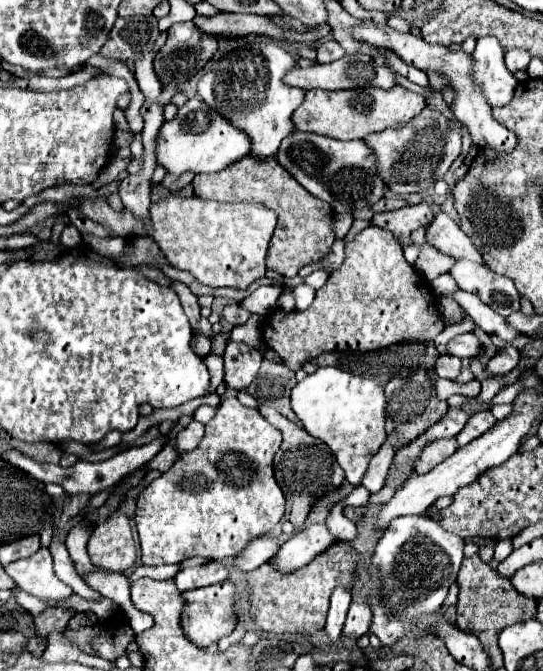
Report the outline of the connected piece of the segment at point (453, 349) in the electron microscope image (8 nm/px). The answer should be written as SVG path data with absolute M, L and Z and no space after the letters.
M473 333L457 335L447 347L447 355L457 355L461 359L463 357L477 357L481 351L483 351L483 345Z

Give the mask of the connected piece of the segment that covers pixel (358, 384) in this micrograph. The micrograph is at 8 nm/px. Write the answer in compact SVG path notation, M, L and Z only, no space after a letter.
M319 367L291 391L291 409L303 423L305 431L329 445L343 467L345 477L353 485L361 483L371 457L379 451L387 437L385 405L387 401L381 385L373 379L363 379L337 367Z

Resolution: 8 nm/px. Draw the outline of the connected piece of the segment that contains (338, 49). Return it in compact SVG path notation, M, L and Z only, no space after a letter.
M323 41L319 47L317 47L317 61L321 63L327 63L327 61L335 61L339 57L343 57L345 51L343 47L337 43L337 41Z

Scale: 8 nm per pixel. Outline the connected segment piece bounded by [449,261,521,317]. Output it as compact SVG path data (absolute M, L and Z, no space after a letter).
M455 261L449 271L459 289L475 293L493 311L507 317L519 309L521 295L515 283L507 277L493 273L487 265L473 265L471 261Z

